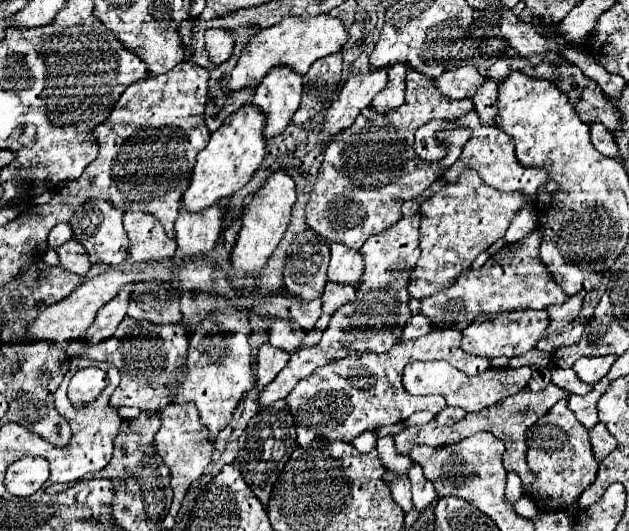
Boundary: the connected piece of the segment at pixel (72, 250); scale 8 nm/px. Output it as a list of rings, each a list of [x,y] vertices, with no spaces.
[[[74,238],[68,240],[64,246],[56,248],[58,256],[60,256],[60,264],[68,270],[68,272],[74,272],[74,274],[80,274],[80,276],[86,276],[86,272],[90,270],[90,262],[88,262],[88,254],[84,250],[84,246],[80,246]]]

